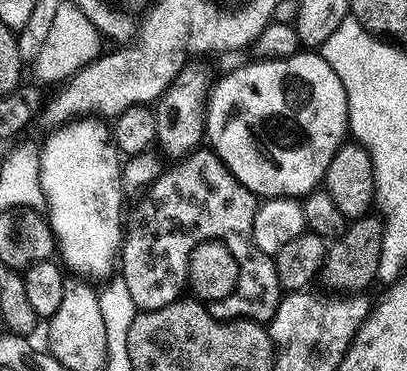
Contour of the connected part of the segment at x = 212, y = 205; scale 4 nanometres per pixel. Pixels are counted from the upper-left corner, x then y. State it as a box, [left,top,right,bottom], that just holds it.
[120,149,284,321]

